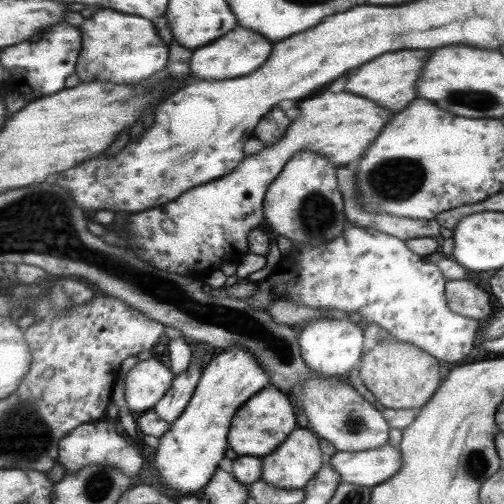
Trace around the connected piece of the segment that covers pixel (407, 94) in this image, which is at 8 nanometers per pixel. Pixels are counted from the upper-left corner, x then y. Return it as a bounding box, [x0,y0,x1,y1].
[345,50,428,112]

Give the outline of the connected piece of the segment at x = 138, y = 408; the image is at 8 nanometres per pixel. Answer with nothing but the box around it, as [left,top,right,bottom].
[125,356,175,413]

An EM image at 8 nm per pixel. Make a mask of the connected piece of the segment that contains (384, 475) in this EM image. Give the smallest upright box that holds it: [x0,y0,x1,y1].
[330,441,402,487]

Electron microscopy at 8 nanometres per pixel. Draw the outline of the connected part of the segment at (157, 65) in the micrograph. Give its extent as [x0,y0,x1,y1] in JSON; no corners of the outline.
[78,10,168,84]

